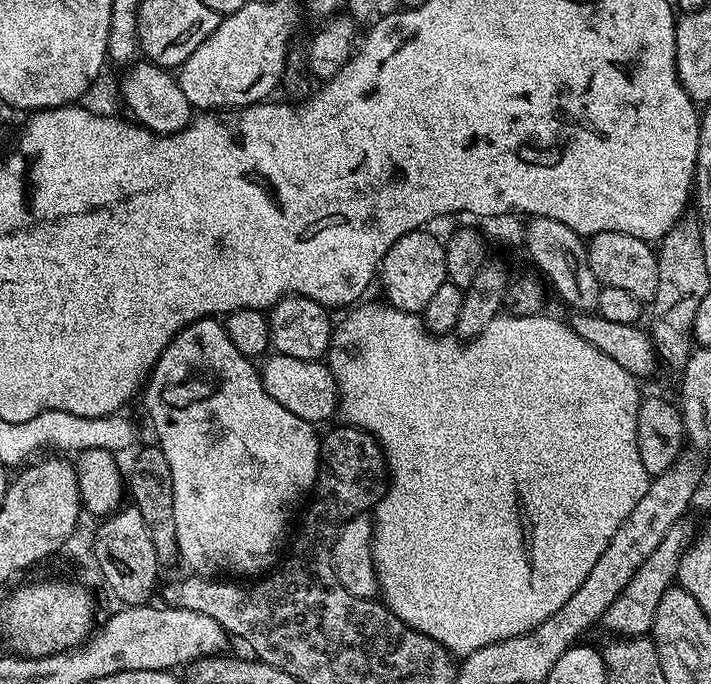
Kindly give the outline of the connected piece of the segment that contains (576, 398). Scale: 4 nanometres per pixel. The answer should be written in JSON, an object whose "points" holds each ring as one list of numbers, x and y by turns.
{"points":[[387,302,364,303,355,305,356,316,348,316,333,327,326,363,336,380,339,419,371,435,380,445,387,464,387,487,374,507,372,521,372,565,379,595,406,626,434,638,434,642,457,658,506,638,525,636,542,626,550,614,566,606,570,594,586,582,586,574,590,574,594,562,602,558,602,550,610,546,610,538,618,534,618,526,630,518,630,510,634,510,642,494,646,494,650,477,646,466,642,466,642,454,638,454,636,441,641,381,622,370,614,358,606,358,606,354,590,346,590,342,570,334,567,323,556,324,549,314,501,314,474,339,461,343,451,335,429,332,419,315,399,312]]}

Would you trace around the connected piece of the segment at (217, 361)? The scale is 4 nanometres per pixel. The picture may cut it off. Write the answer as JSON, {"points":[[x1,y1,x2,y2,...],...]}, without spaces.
{"points":[[216,318,196,320,193,324,187,324,167,344,166,350,162,350,158,362,152,368,146,381,146,387,142,392,143,396,144,408,148,411,149,418,152,419,153,430,156,431,155,443,162,450,162,454,166,454,166,462,170,462,170,474,174,482,174,530,178,538,180,560,183,563,188,563,187,571,205,578,223,576,228,578,252,576,248,578,256,578,267,573,277,563,276,551,281,551,282,548,280,544,281,531,286,529,293,517,297,515,298,509,301,507,300,499,304,495,305,499,316,487,322,441,319,435,316,437,317,429,310,422,290,414,286,410,286,406,278,406,278,402,274,402,274,398,270,398,270,394,266,394,266,390,260,382,257,365,249,357,238,354,238,350,230,342,230,336,226,334,223,323]]}

